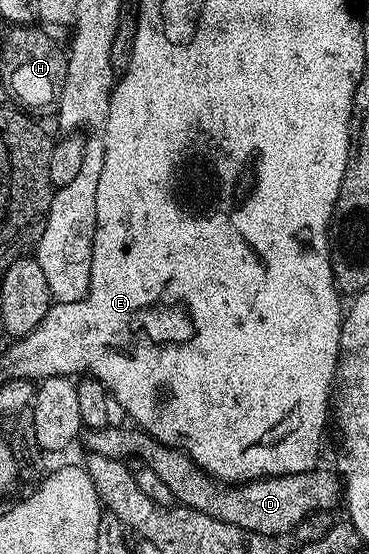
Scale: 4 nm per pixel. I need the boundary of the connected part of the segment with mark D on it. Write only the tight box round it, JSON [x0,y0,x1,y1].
[79,424,343,538]

